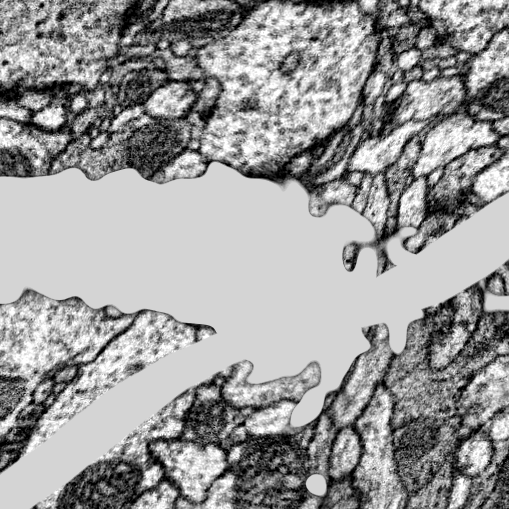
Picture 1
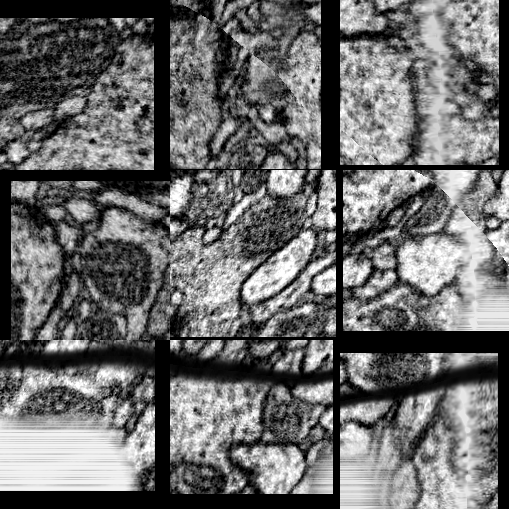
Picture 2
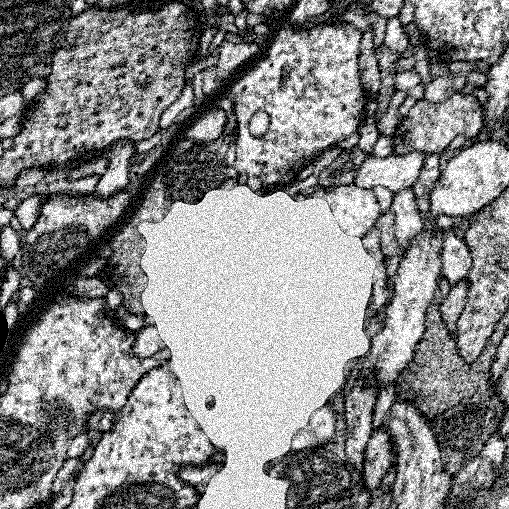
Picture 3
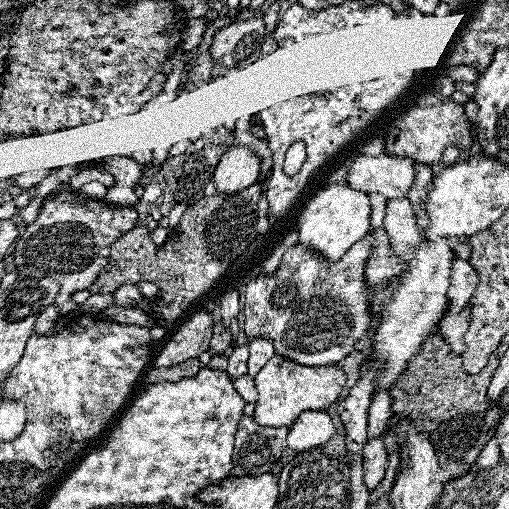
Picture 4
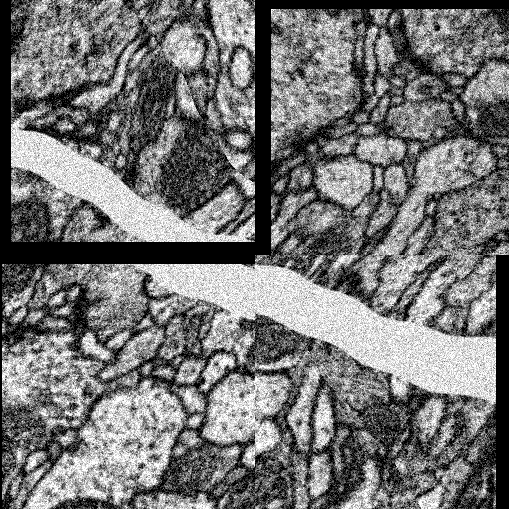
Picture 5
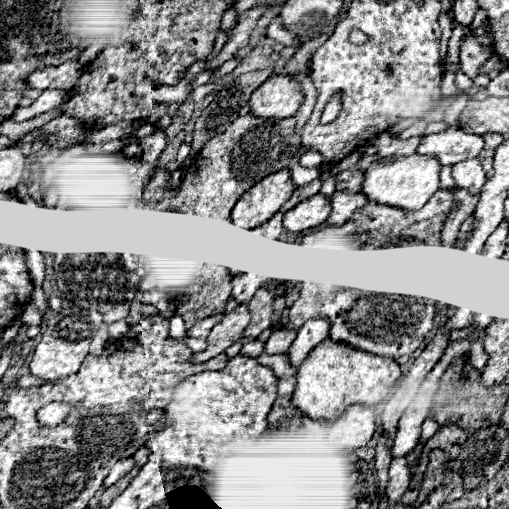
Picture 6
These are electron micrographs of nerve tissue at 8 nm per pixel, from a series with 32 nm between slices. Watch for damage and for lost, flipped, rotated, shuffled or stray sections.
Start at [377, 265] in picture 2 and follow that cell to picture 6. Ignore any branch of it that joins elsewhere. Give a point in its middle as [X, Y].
[348, 181]

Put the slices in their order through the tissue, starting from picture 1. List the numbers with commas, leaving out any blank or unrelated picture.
1, 2, 3, 4, 5, 6

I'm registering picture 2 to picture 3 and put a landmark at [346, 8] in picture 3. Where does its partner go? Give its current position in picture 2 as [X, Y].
[401, 26]

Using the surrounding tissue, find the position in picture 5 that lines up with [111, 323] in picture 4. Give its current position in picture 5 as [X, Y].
[45, 335]

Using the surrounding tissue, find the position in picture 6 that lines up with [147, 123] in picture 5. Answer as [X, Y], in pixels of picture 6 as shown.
[216, 119]

